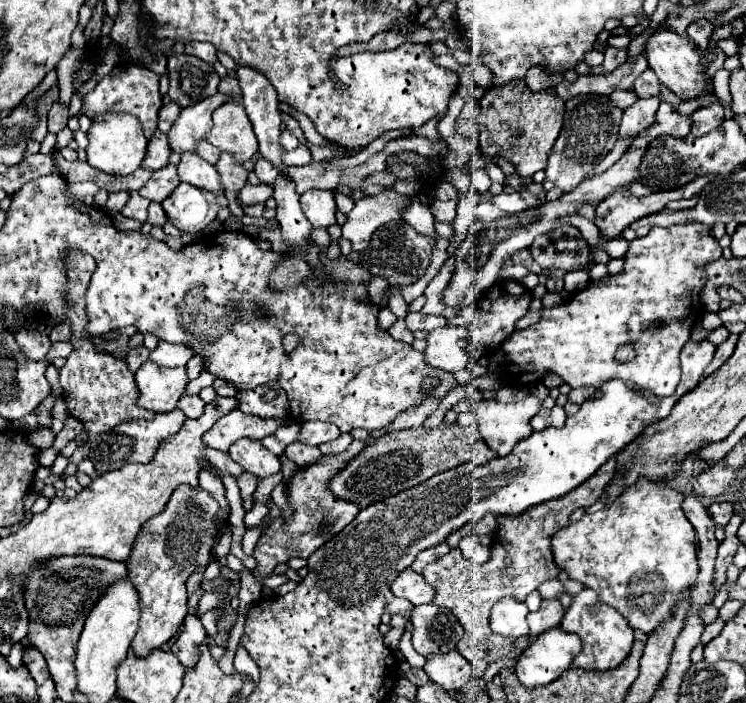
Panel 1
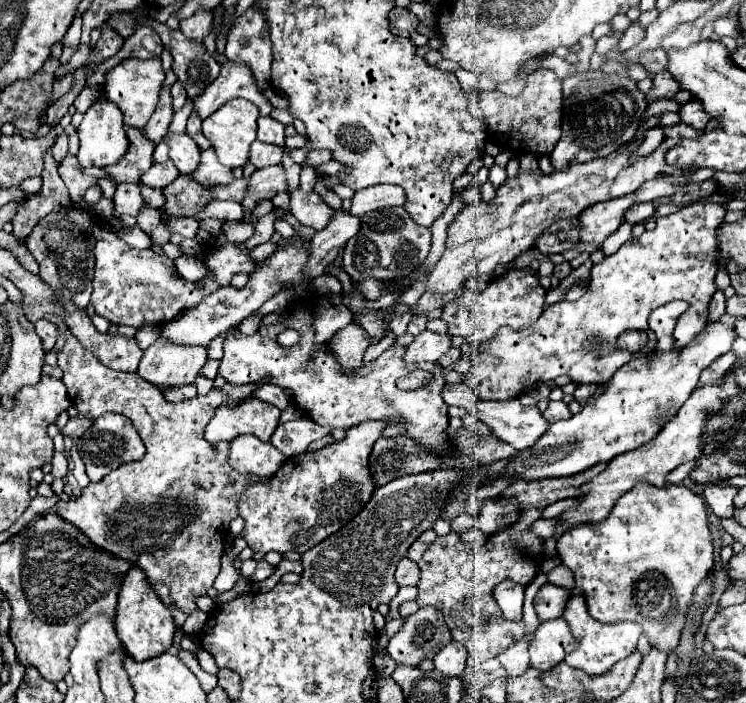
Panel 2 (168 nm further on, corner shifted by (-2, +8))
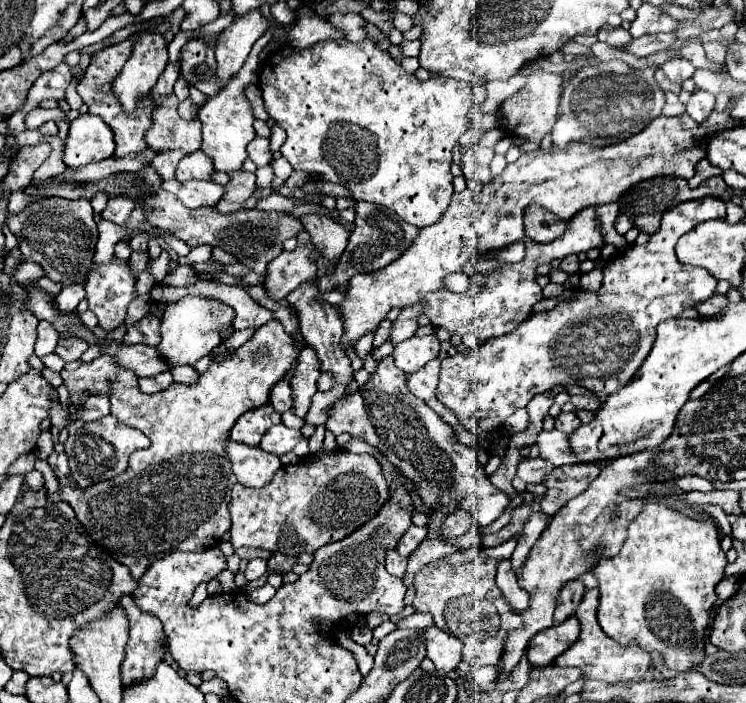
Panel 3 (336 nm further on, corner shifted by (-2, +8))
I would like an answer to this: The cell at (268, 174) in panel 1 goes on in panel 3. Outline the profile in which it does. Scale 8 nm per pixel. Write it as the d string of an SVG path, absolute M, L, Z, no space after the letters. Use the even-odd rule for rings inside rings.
M253 138L253 142L247 146L249 158L257 164L257 166L267 166L273 160L273 152L269 148L269 138Z

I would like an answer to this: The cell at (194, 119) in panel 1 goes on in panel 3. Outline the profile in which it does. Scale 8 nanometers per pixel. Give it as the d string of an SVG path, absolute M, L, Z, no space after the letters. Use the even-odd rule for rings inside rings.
M253 12L253 16L245 16L245 20L233 20L233 24L223 30L215 48L217 78L221 88L225 88L237 76L251 52L251 46L267 28L267 20L261 16L261 12Z

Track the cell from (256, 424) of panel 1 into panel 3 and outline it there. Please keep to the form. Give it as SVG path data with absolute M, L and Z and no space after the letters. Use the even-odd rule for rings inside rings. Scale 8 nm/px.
M265 404L261 408L247 410L243 416L237 418L233 430L229 432L229 438L233 442L243 442L249 446L259 446L263 434L281 422L281 414L273 410L271 404Z

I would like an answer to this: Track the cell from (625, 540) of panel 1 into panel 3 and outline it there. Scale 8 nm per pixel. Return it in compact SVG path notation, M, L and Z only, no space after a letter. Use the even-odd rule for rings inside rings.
M653 496L645 506L643 510L631 520L629 528L627 528L627 540L623 542L623 548L619 550L619 554L615 556L603 556L603 550L597 552L599 558L597 558L597 564L591 568L591 574L595 574L597 582L599 582L599 608L597 608L597 620L601 624L601 628L605 630L607 636L611 636L613 640L617 640L619 644L627 644L631 640L635 640L643 650L655 650L659 654L663 654L665 658L665 664L669 668L675 668L679 672L687 672L691 666L697 666L701 664L703 660L703 646L705 646L705 640L703 640L703 630L705 626L709 624L709 614L711 614L711 608L715 604L715 586L717 582L723 578L723 570L727 566L727 558L725 558L725 552L721 550L721 536L719 536L719 528L713 524L713 520L695 520L695 518L689 518L685 514L681 514L679 510L671 508L663 496Z

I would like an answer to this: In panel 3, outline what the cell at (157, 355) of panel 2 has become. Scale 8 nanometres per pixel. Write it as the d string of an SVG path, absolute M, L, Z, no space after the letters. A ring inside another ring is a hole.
M185 296L177 302L167 304L161 320L161 342L157 350L161 358L169 364L169 368L189 364L193 366L203 356L209 356L213 348L221 344L221 328L229 326L235 318L235 310L221 302L205 300L199 296Z

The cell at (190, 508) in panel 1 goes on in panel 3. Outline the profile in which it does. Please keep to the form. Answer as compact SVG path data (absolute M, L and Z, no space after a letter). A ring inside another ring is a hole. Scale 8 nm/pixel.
M131 594L121 596L119 602L117 602L117 606L121 606L121 608L127 612L129 626L131 626L131 630L129 630L129 642L127 642L127 648L125 648L127 656L125 656L123 664L121 664L123 684L129 686L129 684L133 684L133 682L139 682L139 680L143 680L143 678L149 678L149 676L155 672L157 664L159 664L159 662L163 660L163 656L165 656L165 632L163 632L161 620L159 620L155 614L141 610L141 608L135 604L135 598L133 598Z

